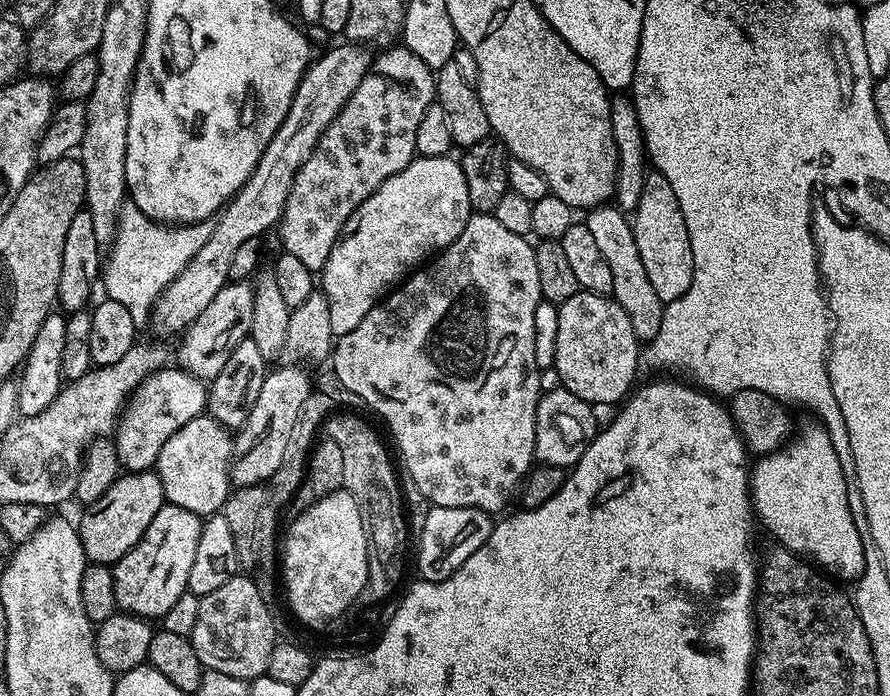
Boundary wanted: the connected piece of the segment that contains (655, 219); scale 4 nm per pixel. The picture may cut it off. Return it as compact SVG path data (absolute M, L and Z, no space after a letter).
M649 171L642 186L642 198L632 220L634 242L638 242L638 254L646 265L646 274L654 285L654 294L665 302L678 298L690 290L694 258L690 250L690 234L686 234L686 218L682 218L682 206L674 194L674 186L666 182L661 172Z

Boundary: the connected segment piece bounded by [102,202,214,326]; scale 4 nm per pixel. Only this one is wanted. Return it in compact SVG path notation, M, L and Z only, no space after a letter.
M131 202L125 203L120 211L120 221L116 227L116 237L111 248L107 249L102 264L102 282L107 299L122 302L130 318L137 326L149 323L156 300L178 278L178 274L202 250L202 245L214 234L212 220L203 220L197 224L169 226L146 218L142 210Z

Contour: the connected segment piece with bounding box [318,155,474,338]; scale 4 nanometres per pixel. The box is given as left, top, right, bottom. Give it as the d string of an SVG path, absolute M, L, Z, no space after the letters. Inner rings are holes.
M451 155L416 156L401 172L386 178L386 182L382 182L382 186L378 186L378 190L370 194L370 198L366 198L354 214L350 214L340 239L330 250L330 258L326 258L323 272L319 273L319 287L329 302L333 337L350 334L350 330L354 330L354 326L370 314L372 307L379 304L401 281L411 276L429 258L449 248L454 238L466 230L466 222L473 214L462 166L459 159Z

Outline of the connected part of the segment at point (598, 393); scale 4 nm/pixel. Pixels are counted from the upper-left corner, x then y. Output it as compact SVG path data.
M581 290L574 294L574 298L566 298L566 302L558 305L558 342L554 372L560 375L559 383L563 387L568 388L587 404L619 405L637 383L636 363L641 363L641 360L642 348L634 334L634 326L630 326L626 310L622 310L622 306L618 306L618 302L611 296L599 296Z

